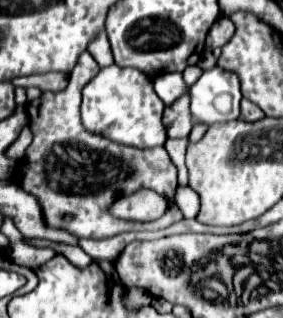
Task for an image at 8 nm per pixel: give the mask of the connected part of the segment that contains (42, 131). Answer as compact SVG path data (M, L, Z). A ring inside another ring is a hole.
M83 52L69 76L69 84L63 92L45 92L41 98L33 100L27 104L27 114L29 114L29 126L33 132L33 142L29 144L23 161L19 161L16 169L16 177L19 185L33 194L43 210L45 224L49 227L65 229L69 234L83 235L83 237L91 238L111 238L117 236L121 232L127 230L159 230L165 228L177 220L181 220L181 212L179 208L169 202L167 212L151 222L131 222L131 220L121 220L115 218L107 212L107 206L117 198L117 196L127 196L137 192L139 188L149 188L155 190L157 194L163 194L167 200L173 198L173 192L177 188L177 168L173 166L167 150L163 146L157 148L147 148L147 150L139 150L139 148L129 148L117 142L111 142L103 136L97 134L89 134L83 124L81 124L81 116L79 116L79 106L81 106L81 88L99 72L99 64L95 62L95 58L89 52ZM65 214L71 214L73 220L64 219Z

